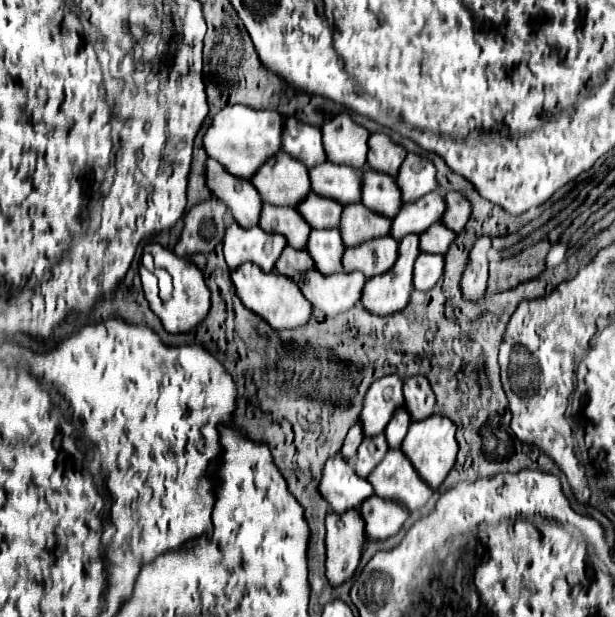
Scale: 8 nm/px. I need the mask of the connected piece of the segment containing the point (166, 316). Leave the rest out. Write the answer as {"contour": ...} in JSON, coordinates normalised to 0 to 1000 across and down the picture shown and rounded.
{"contour":[[[246,397],[246,410],[252,417],[252,429],[255,433],[268,433],[275,439],[275,446],[281,449],[281,481],[275,488],[262,488],[259,475],[255,475],[255,452],[233,436],[233,472],[236,472],[236,485],[242,488],[249,507],[262,517],[268,536],[275,540],[304,540],[311,533],[317,533],[340,507],[343,501],[343,472],[333,459],[333,449],[327,442],[327,436],[294,417],[288,417],[281,407],[262,400],[262,397]]]}

